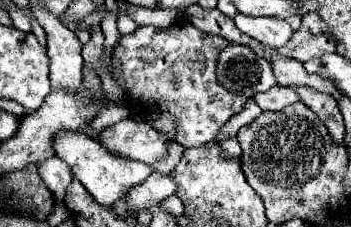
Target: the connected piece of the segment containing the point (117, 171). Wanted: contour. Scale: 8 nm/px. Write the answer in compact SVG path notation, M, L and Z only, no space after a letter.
M59 132L55 136L55 154L67 162L73 176L87 188L87 192L101 204L113 206L129 188L141 184L149 174L149 166L135 160L125 160L105 150L95 138L81 132Z

